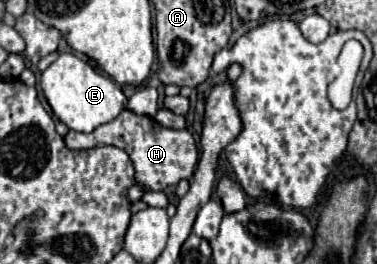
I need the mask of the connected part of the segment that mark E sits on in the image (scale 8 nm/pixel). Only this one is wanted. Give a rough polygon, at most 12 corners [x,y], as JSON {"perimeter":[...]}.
{"perimeter":[[74,53],[42,71],[54,115],[78,133],[114,121],[120,85]]}

